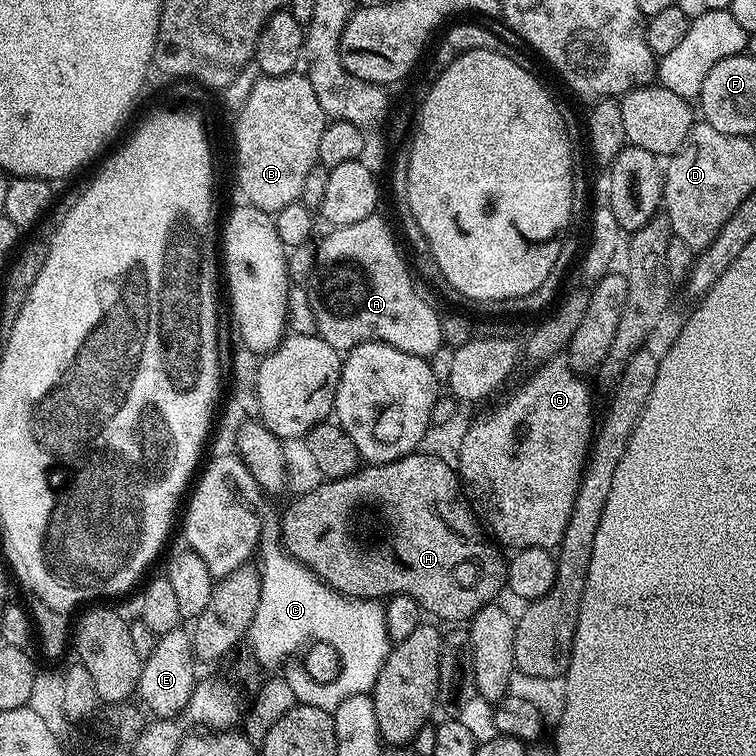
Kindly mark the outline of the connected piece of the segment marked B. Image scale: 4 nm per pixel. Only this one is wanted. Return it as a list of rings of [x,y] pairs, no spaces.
[[[261,75],[260,80],[254,82],[254,90],[250,90],[250,98],[246,98],[239,112],[235,113],[234,120],[236,133],[232,140],[236,143],[236,184],[244,195],[243,199],[253,208],[269,214],[281,212],[286,206],[297,203],[306,174],[310,174],[318,162],[318,142],[322,139],[326,123],[324,111],[322,106],[318,106],[314,86],[310,86],[307,75]]]

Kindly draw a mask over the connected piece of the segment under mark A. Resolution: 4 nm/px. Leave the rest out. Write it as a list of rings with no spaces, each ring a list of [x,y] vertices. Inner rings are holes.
[[[373,214],[362,218],[362,222],[354,222],[341,228],[333,227],[329,232],[332,233],[316,248],[316,271],[308,288],[310,310],[314,312],[316,323],[316,335],[321,336],[341,354],[351,352],[367,340],[377,340],[406,354],[432,358],[444,344],[440,325],[441,313],[435,312],[416,293],[416,288],[412,285],[412,276],[400,257],[400,248],[396,245],[387,222],[380,214]]]

